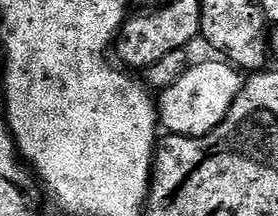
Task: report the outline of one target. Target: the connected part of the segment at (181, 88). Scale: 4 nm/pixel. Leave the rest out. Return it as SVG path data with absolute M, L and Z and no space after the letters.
M220 58L212 59L216 60L193 63L186 70L186 74L182 74L178 82L174 82L174 86L159 93L158 120L165 133L202 138L213 132L226 118L226 114L230 113L234 98L238 98L246 80L231 63Z

